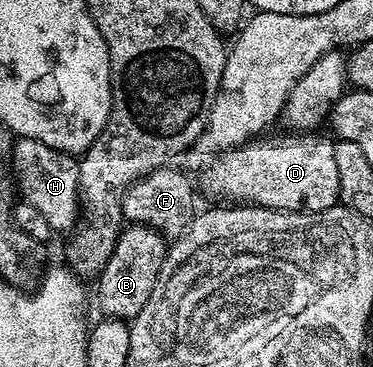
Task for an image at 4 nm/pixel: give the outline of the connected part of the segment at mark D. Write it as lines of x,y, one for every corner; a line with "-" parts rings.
305,131
300,135
289,135
293,137
285,137
282,141
261,141
265,139
254,139
245,142
238,149
229,149
222,157
217,157
215,163
211,163
200,174
199,189
202,194
205,193
210,197
213,203
244,203
249,207
264,207
266,209
281,209
285,213
318,213
319,211
327,211
332,205
338,204
341,200
341,192
339,191
339,162
335,159
335,144
332,140
328,141
325,137
316,137
318,134
313,131

